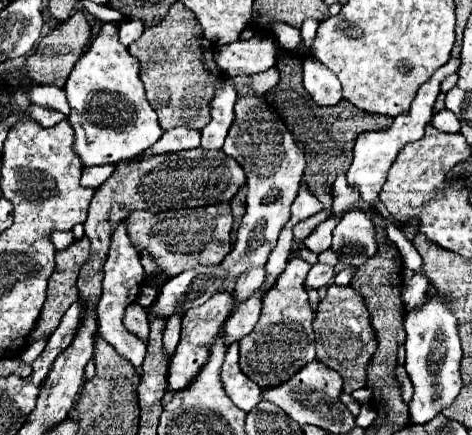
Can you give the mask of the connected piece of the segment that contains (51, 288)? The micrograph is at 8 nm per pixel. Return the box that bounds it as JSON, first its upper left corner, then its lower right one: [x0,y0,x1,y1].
[26,236,90,346]

